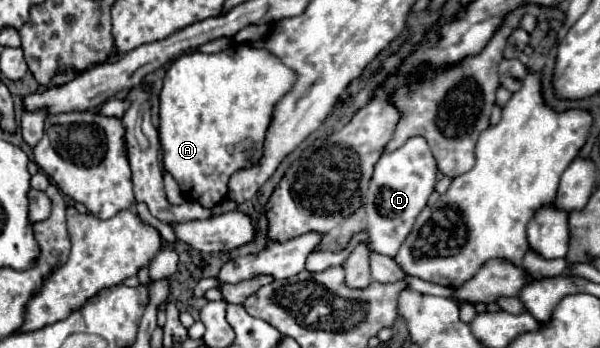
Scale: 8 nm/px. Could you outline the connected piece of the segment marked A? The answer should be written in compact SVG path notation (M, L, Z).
M232 44L228 50L202 54L190 52L180 56L164 78L160 92L160 146L164 154L164 168L174 176L184 196L214 206L228 196L228 180L238 170L258 166L264 154L266 130L272 122L274 106L294 86L294 70L282 64L268 50L252 48L250 44Z

